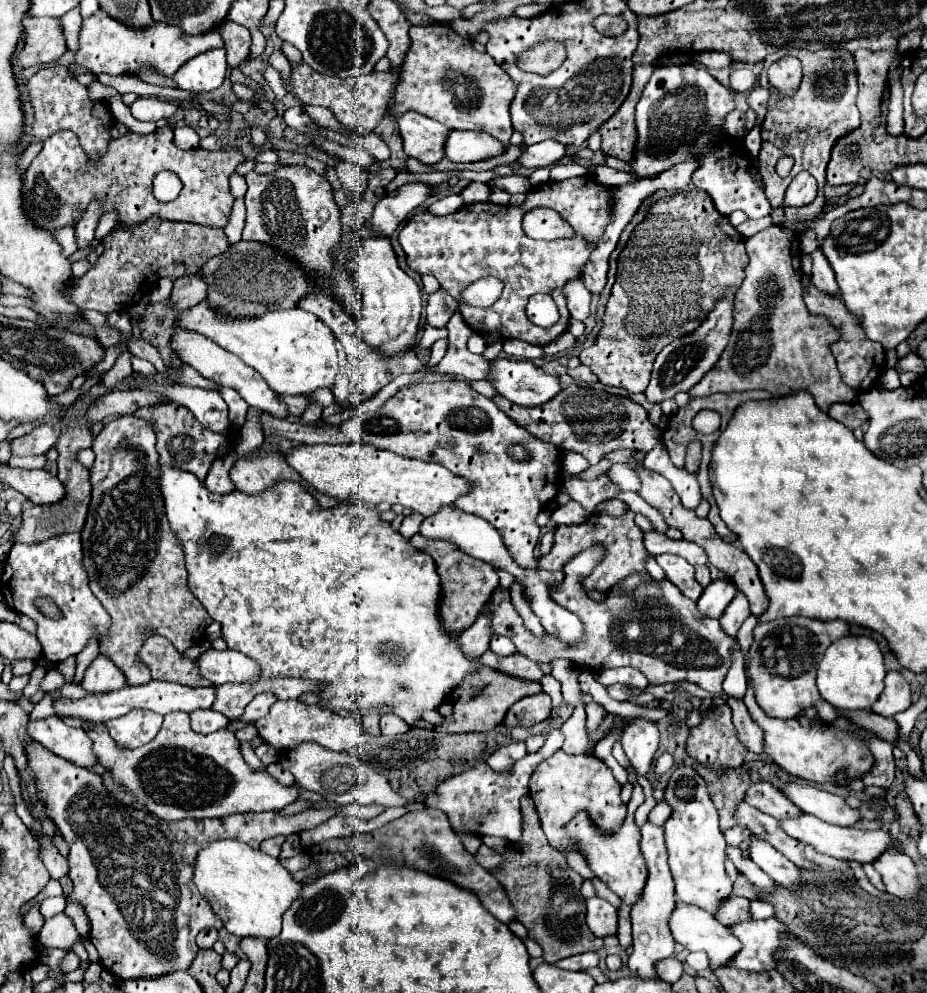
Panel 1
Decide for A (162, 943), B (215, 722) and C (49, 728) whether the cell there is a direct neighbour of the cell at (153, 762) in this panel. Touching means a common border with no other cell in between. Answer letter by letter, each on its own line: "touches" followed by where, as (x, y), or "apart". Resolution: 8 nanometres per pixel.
A: touches (206, 817)
B: touches (201, 732)
C: touches (92, 747)

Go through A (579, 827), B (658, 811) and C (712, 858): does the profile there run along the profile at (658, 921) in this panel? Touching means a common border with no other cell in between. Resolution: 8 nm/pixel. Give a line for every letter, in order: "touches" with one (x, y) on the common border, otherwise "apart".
A: touches (644, 864)
B: touches (655, 824)
C: touches (668, 863)

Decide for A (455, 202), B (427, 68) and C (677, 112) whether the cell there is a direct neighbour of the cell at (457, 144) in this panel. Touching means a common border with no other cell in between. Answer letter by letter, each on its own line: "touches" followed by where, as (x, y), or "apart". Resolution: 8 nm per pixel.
A: apart
B: touches (481, 131)
C: apart

